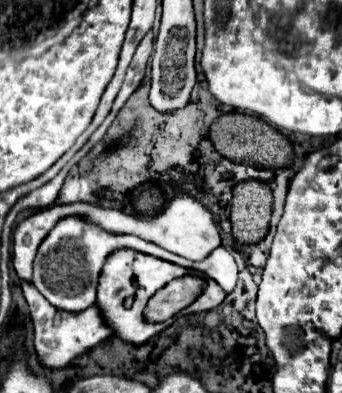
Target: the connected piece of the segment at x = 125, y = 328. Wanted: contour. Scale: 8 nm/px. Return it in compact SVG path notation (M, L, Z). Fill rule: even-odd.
M117 248L117 252L109 254L109 260L105 262L105 268L101 270L99 284L97 284L97 306L101 308L105 322L115 330L117 336L121 336L123 340L131 344L143 344L151 336L159 334L163 328L173 324L176 318L169 318L161 324L147 322L143 316L147 300L151 298L151 294L157 292L157 288L163 288L173 278L185 276L185 274L189 274L189 270L177 264L165 262L155 256L145 256L143 252L133 252L131 248ZM133 280L137 280L137 286L139 286L135 296L133 296Z

